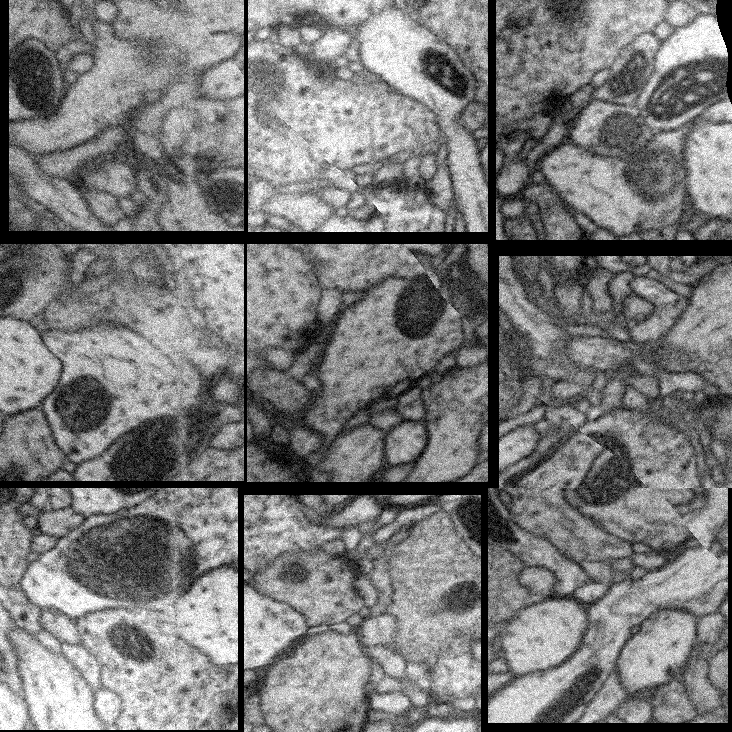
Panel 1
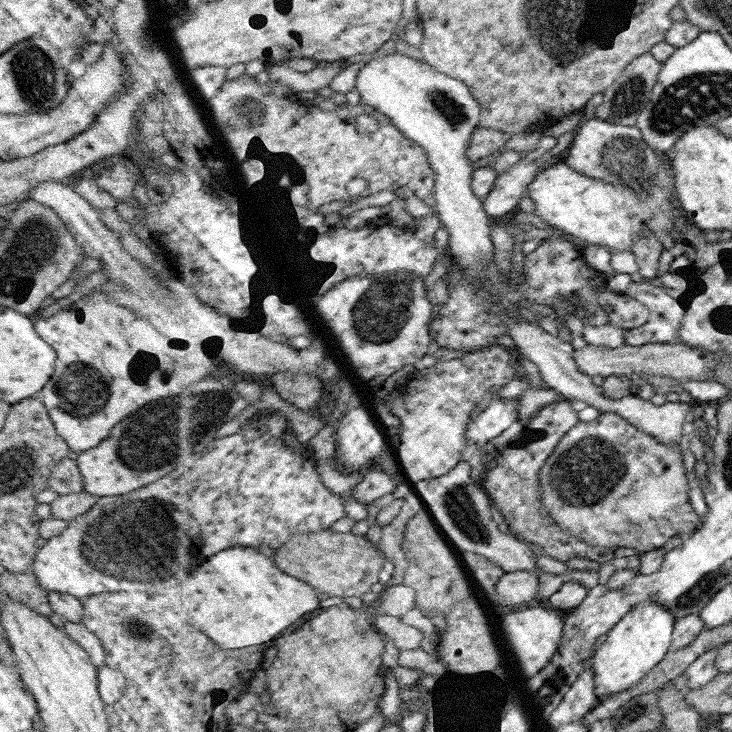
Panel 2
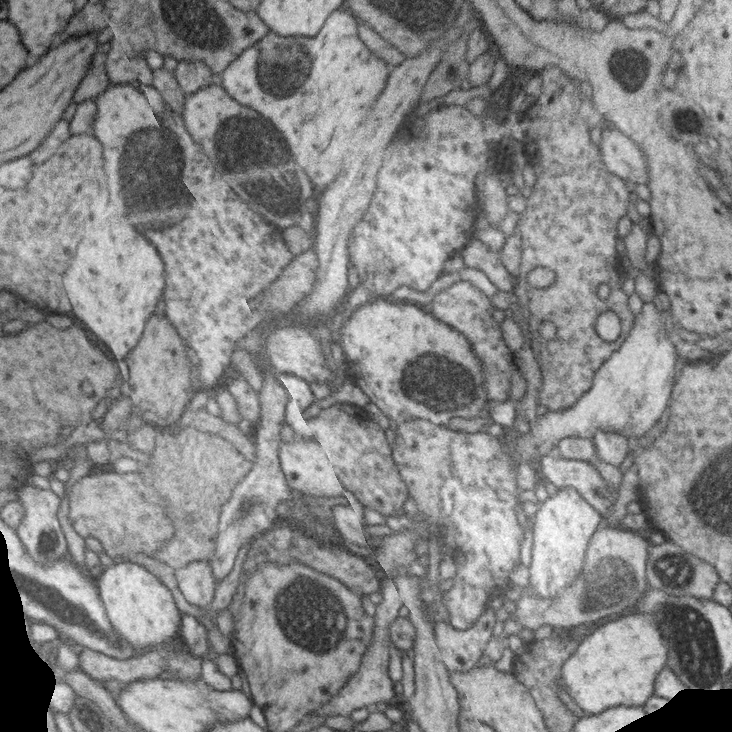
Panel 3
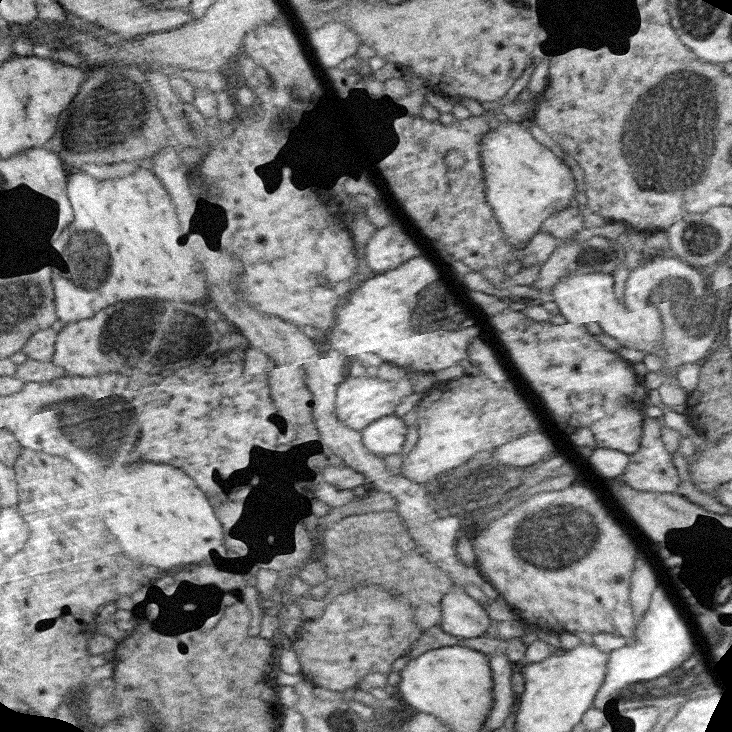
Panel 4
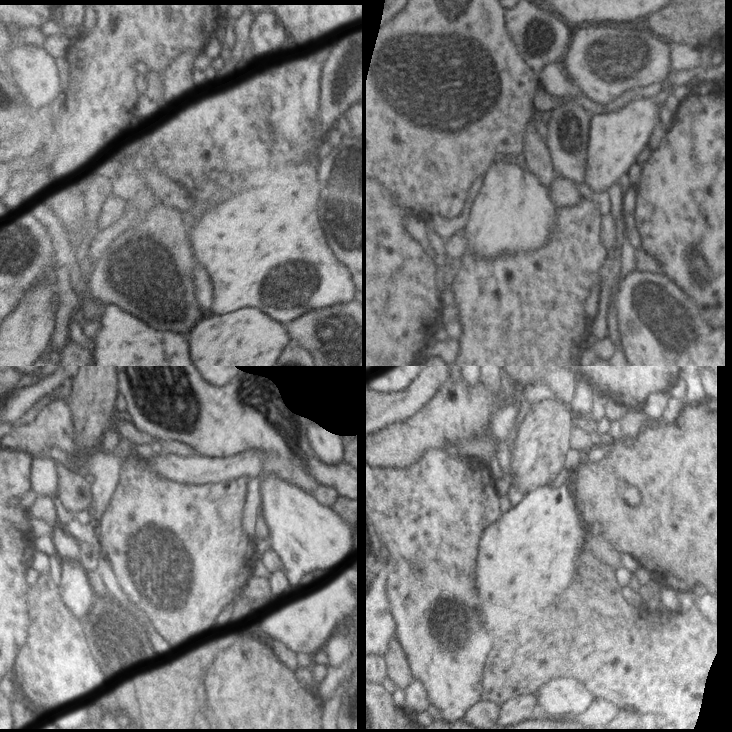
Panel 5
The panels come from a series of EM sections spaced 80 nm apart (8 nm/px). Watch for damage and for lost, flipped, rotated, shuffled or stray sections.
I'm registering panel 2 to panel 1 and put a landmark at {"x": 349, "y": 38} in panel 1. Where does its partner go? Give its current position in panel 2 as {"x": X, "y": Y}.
{"x": 343, "y": 69}

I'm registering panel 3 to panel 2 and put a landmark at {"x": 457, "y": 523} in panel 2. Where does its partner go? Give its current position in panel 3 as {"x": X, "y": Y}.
{"x": 242, "y": 504}

